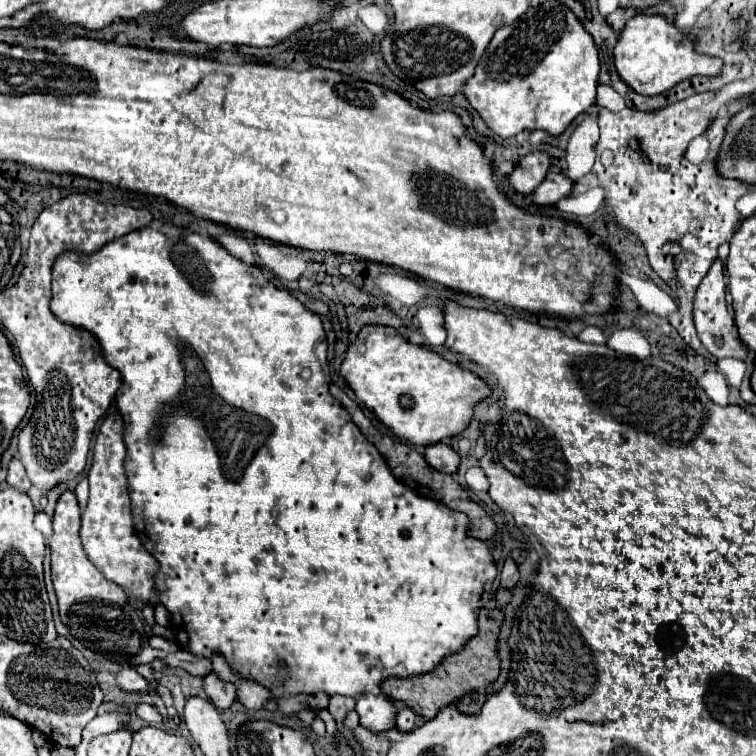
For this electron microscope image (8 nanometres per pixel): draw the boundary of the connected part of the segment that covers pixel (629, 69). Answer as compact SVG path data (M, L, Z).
M636 15L626 21L614 47L614 67L620 79L640 95L660 95L692 75L716 75L722 61L694 53L694 43L682 35L672 21L660 15Z

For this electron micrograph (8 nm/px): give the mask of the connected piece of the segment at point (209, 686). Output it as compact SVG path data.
M214 673L204 677L204 693L220 711L230 709L230 705L236 701L236 687L232 683L220 681Z

